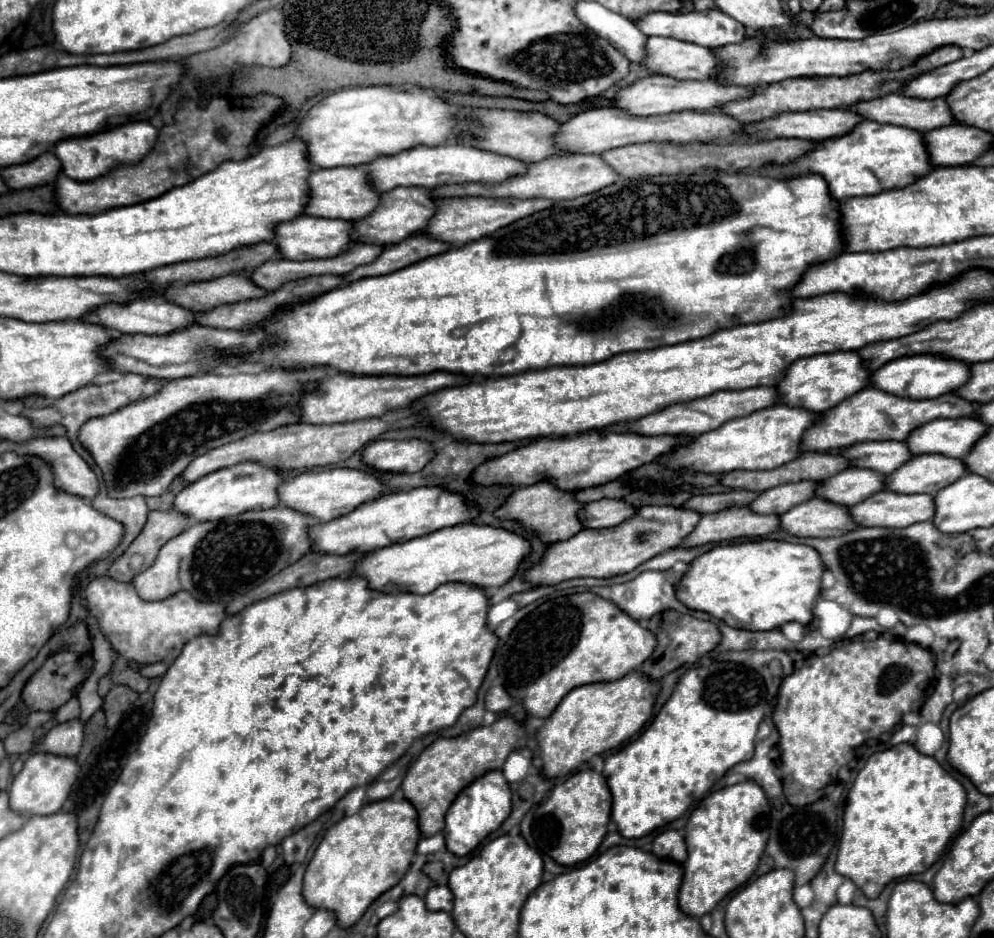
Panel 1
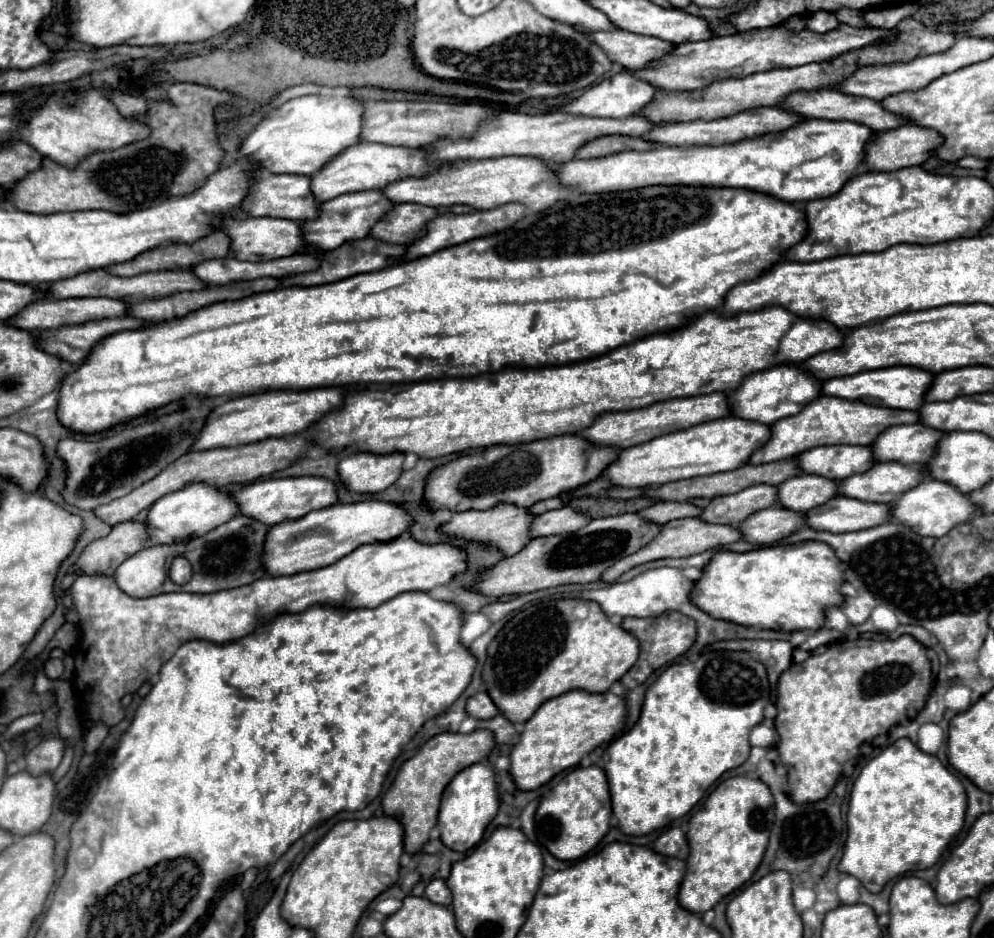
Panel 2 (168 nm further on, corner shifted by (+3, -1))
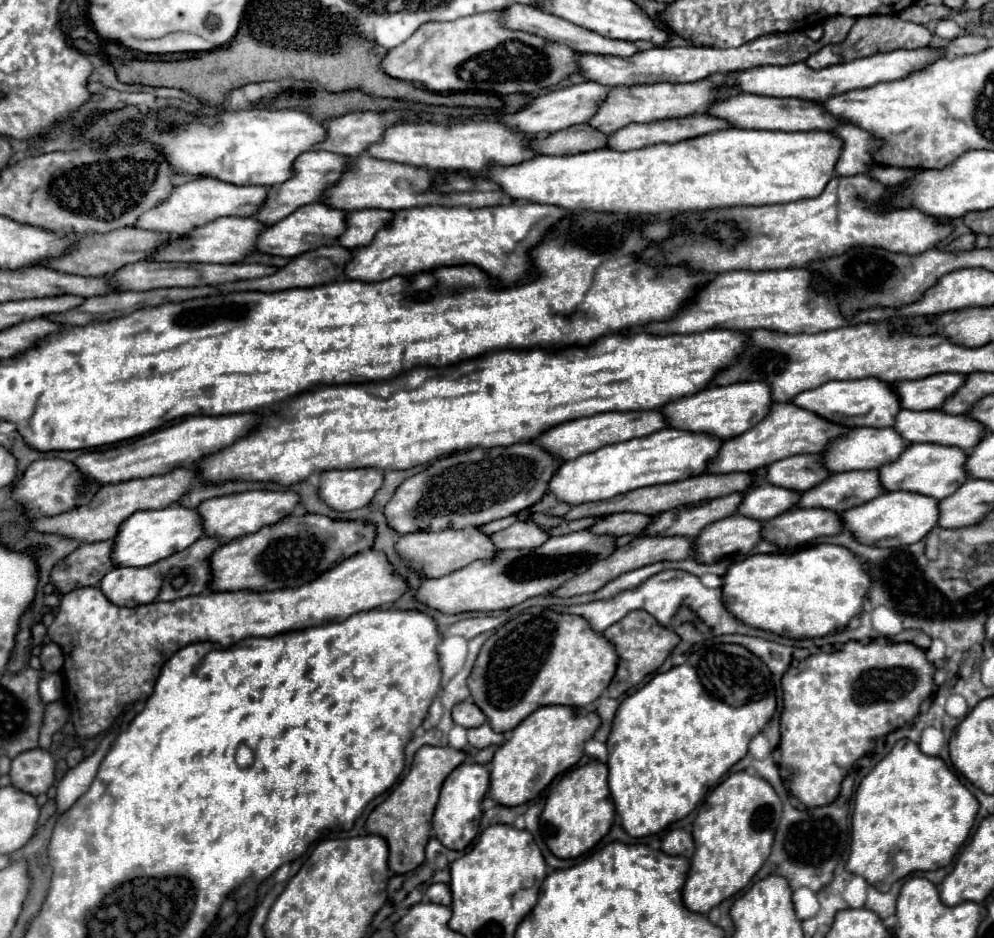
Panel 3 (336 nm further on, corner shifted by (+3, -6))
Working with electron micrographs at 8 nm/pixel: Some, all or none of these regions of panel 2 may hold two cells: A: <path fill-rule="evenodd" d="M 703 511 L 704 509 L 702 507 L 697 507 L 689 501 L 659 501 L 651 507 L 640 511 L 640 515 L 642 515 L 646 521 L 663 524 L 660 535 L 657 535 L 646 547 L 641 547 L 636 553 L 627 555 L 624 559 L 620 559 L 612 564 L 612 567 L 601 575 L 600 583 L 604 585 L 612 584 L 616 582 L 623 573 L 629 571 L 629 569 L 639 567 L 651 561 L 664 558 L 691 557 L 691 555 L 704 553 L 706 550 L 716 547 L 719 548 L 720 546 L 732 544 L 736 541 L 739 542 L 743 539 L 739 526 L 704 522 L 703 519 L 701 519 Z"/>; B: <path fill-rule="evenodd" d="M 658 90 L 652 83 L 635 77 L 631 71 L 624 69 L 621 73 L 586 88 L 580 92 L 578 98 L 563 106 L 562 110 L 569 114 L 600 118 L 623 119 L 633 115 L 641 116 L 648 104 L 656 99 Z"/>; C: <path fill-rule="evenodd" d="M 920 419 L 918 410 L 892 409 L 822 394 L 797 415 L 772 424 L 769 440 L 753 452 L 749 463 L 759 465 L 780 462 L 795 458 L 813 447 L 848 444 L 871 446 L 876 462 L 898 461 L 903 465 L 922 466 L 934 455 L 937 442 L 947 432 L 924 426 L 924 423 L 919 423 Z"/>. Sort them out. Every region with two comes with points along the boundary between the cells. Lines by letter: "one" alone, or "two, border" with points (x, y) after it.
A: two, border (700, 517), (675, 518), (663, 524)
B: one
C: two, border (918, 422), (896, 424), (886, 428), (871, 443), (871, 446)

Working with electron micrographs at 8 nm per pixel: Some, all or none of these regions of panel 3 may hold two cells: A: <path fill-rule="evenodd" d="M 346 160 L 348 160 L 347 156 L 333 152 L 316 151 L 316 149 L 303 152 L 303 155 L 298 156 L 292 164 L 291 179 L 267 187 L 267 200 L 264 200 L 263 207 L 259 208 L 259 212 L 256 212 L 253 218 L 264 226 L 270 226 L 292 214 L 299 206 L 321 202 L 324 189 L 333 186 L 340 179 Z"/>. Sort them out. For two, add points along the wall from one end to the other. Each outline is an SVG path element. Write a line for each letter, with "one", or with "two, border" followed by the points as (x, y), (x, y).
A: one

